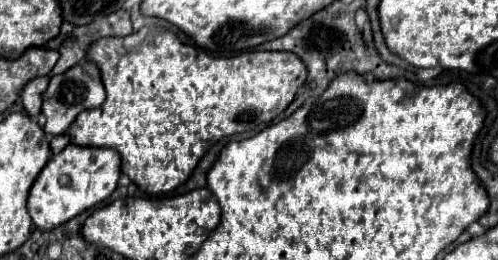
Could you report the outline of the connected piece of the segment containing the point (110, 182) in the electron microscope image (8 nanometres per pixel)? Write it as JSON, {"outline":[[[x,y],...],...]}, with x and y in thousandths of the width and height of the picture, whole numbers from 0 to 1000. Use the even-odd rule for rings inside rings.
{"outline":[[[137,554],[120,592],[108,592],[76,669],[56,754],[56,823],[72,877],[108,885],[145,846],[189,785],[213,769],[237,715],[241,600],[221,569],[173,569]]]}

